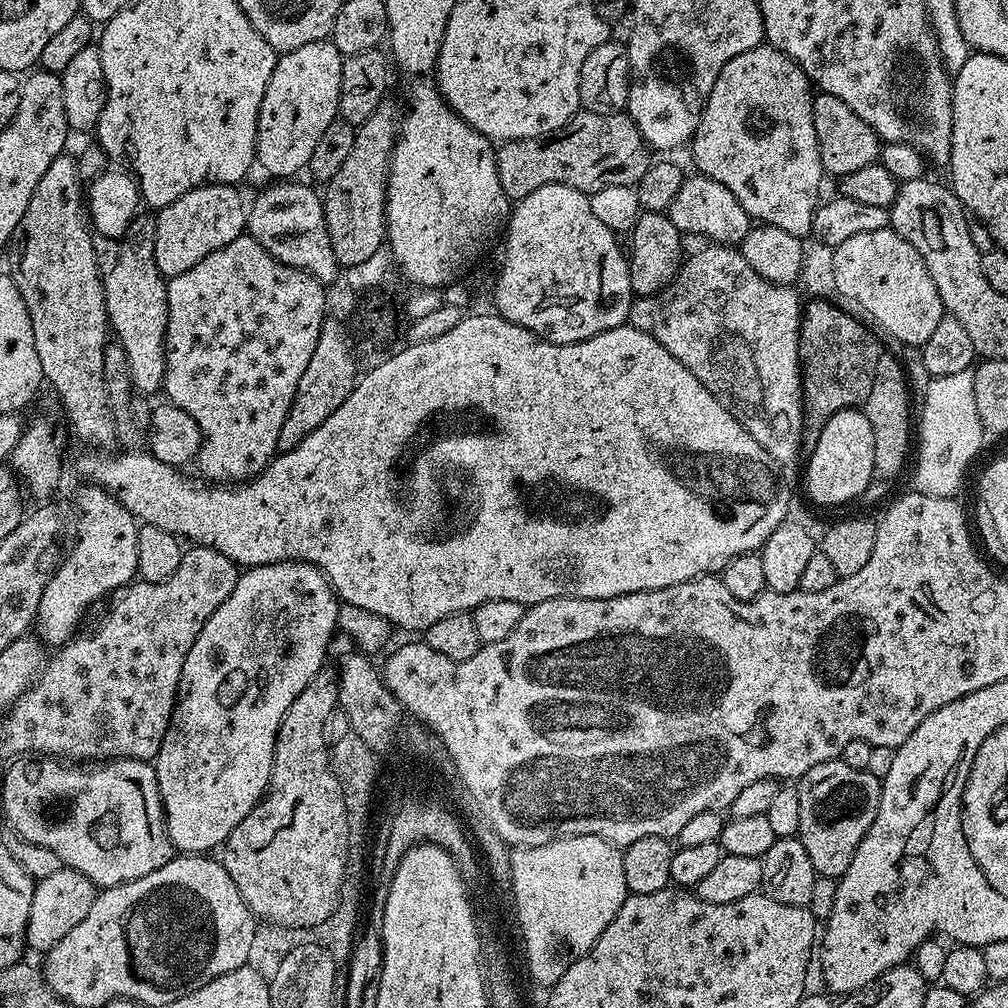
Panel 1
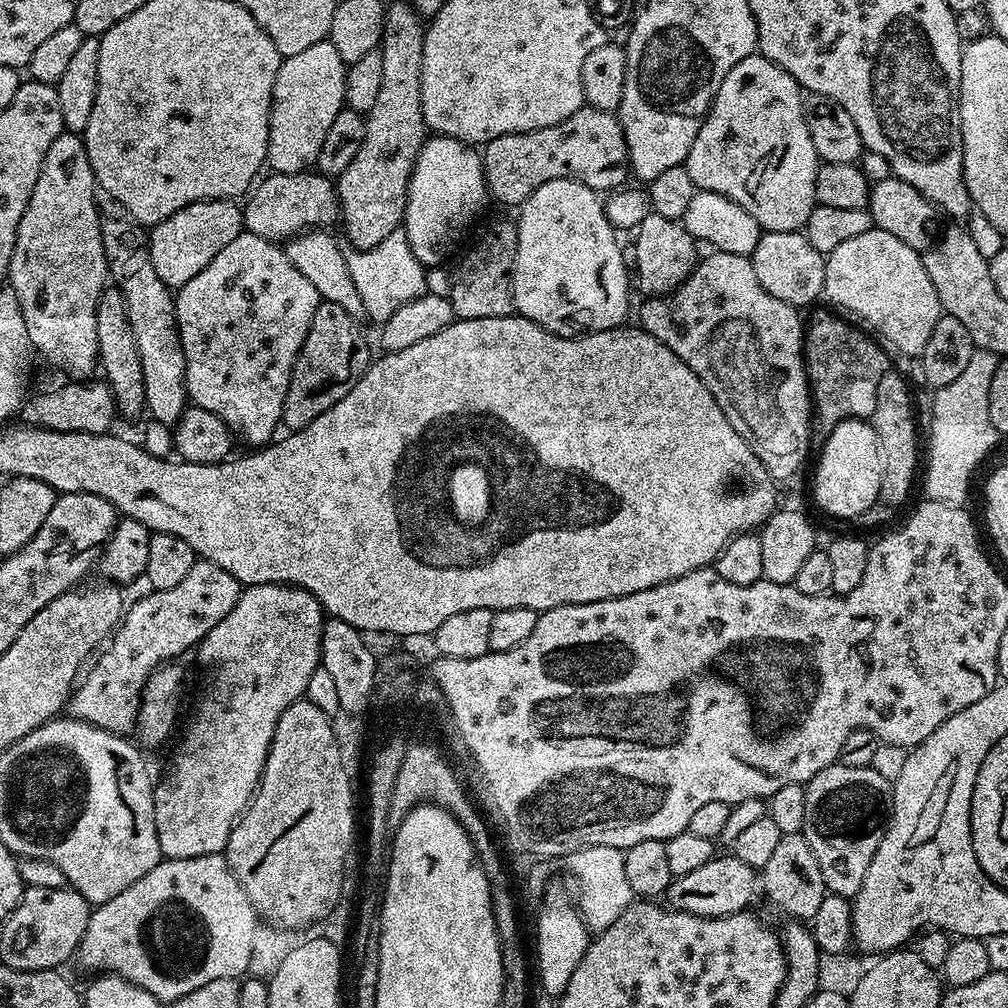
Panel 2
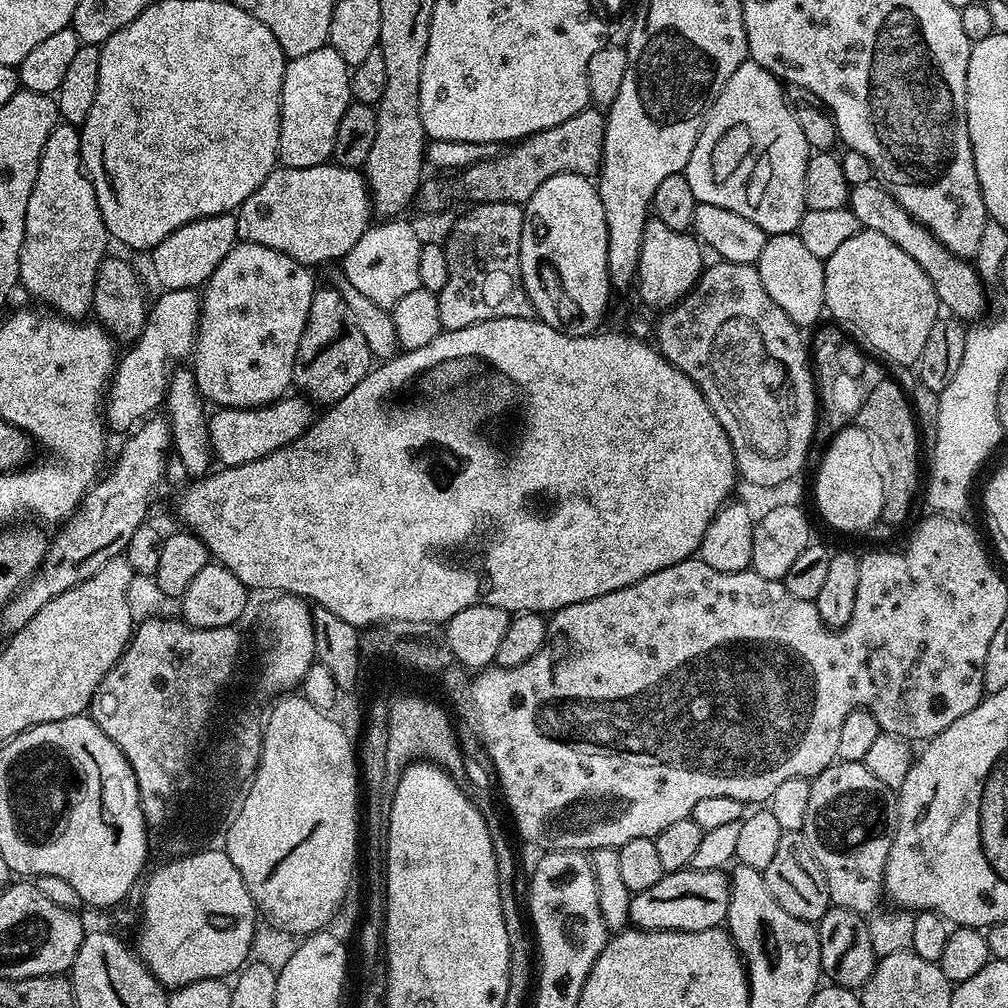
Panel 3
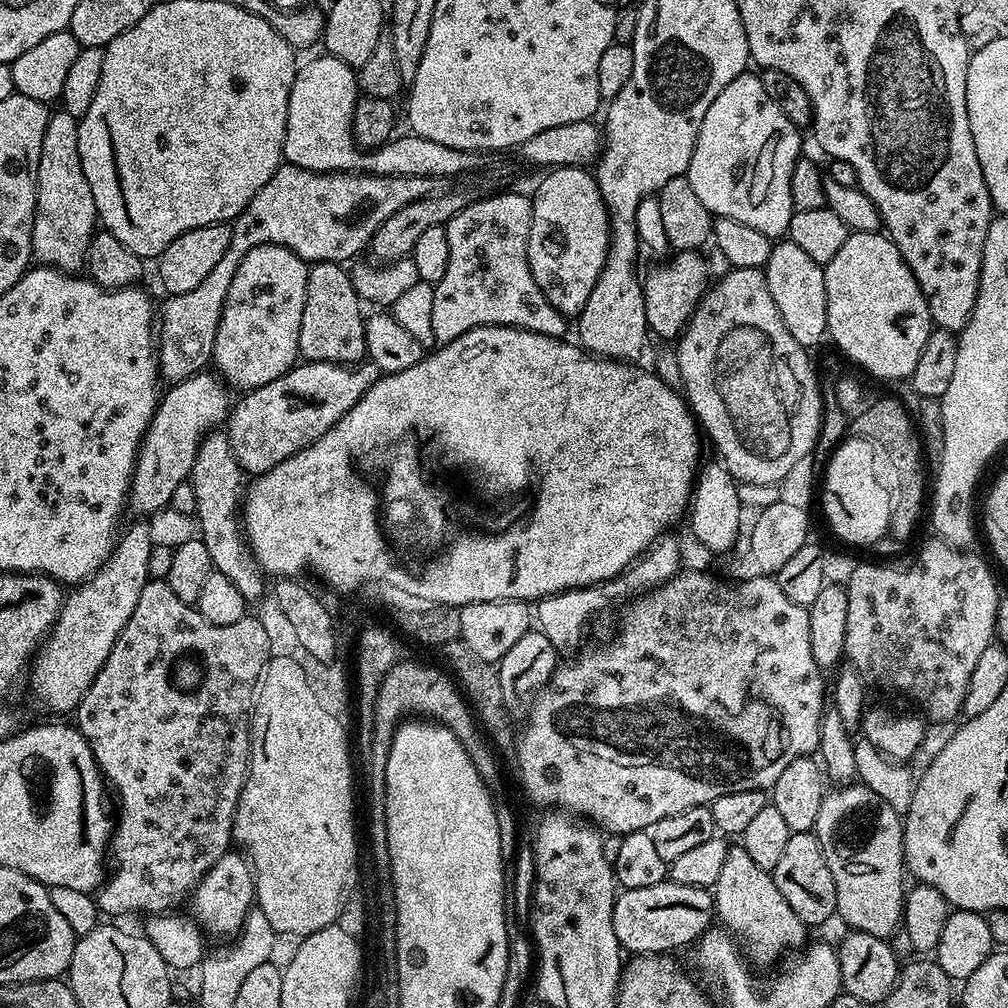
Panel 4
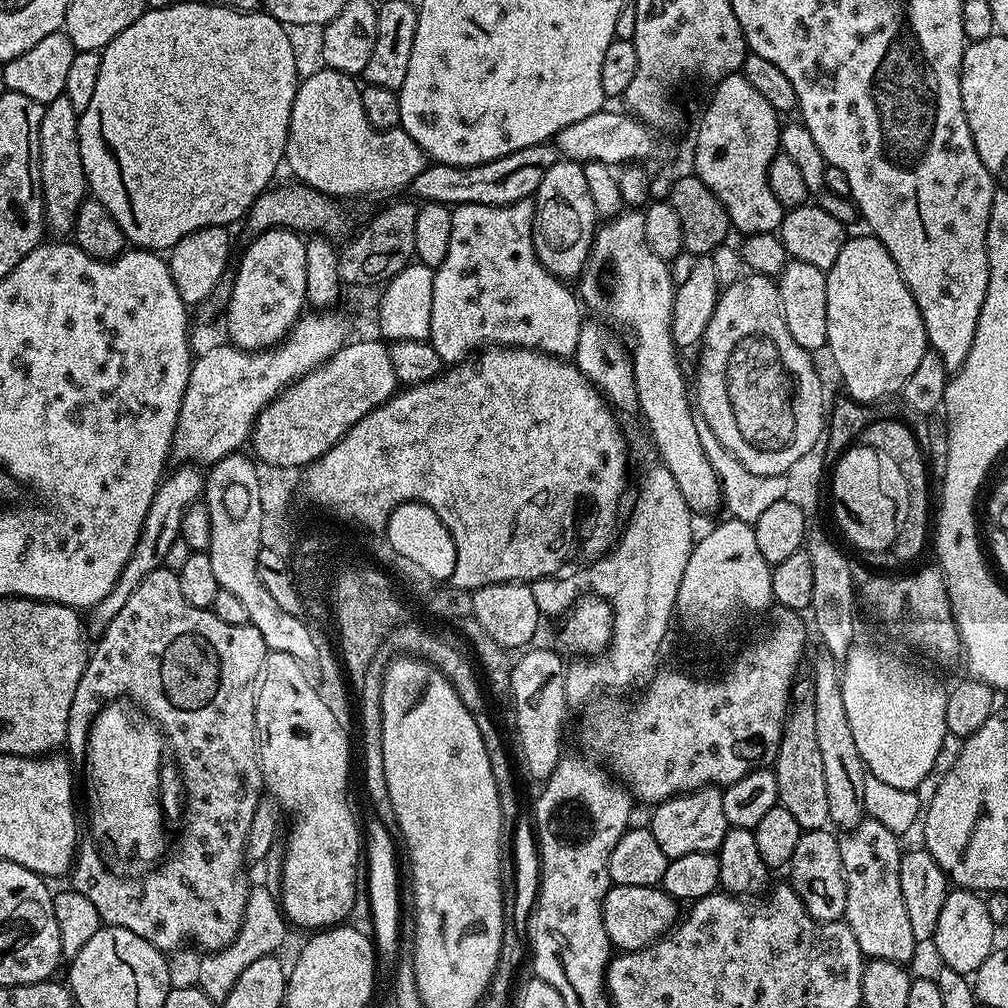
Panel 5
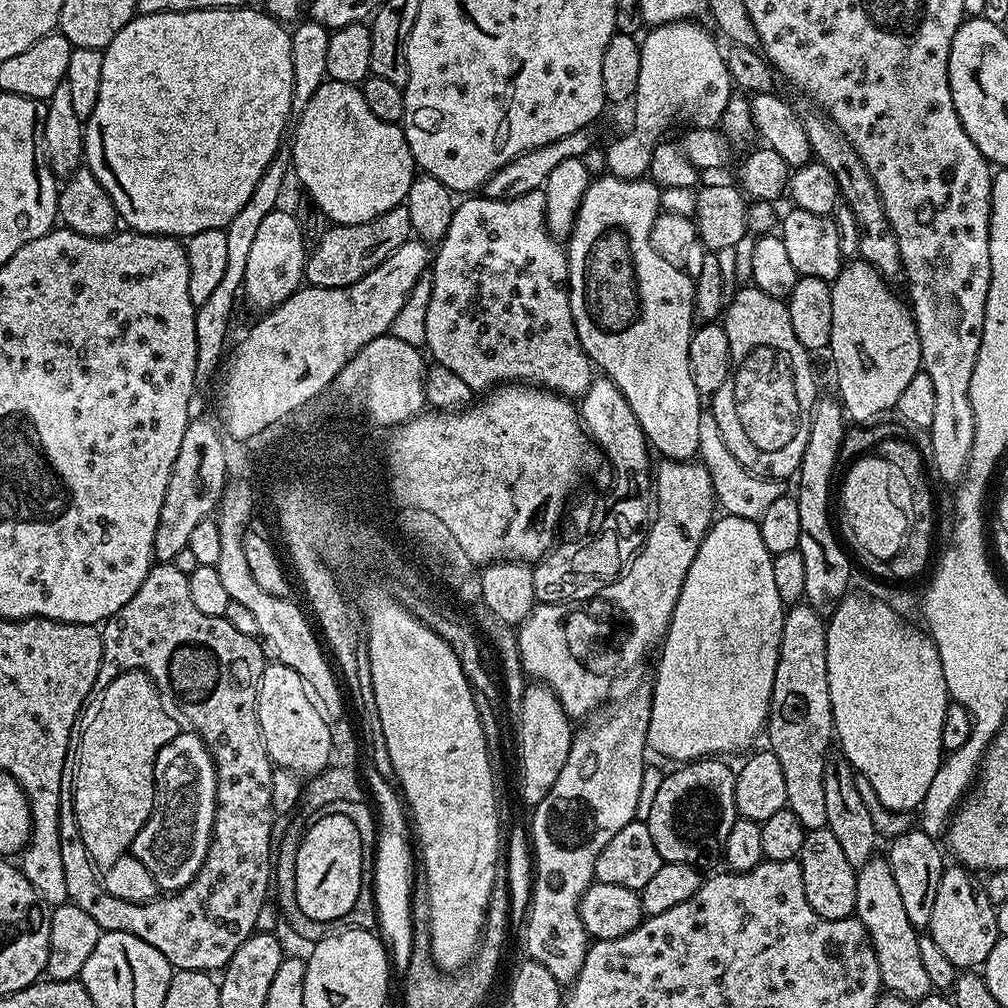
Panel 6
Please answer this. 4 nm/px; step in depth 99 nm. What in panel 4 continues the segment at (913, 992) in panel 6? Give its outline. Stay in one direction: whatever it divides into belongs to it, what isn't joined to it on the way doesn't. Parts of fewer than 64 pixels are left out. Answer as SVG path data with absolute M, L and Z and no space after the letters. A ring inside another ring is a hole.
M861 782L836 786L825 795L814 829L822 854L826 854L826 866L830 866L830 878L834 878L836 891L836 916L844 919L854 932L892 938L897 935L904 918L906 895L906 865L904 862L904 821L889 802L884 801Z

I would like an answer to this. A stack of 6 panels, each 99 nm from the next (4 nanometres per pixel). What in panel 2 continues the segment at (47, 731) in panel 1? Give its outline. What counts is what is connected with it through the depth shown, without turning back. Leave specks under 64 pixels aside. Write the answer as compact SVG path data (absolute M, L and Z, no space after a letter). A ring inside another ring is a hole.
M200 558L194 566L190 566L186 578L182 578L178 586L170 586L170 590L148 590L141 600L136 600L133 604L131 601L120 623L117 624L116 631L112 633L110 643L103 649L105 652L96 661L93 659L87 665L86 671L73 687L66 705L67 715L73 720L93 724L96 728L107 732L117 734L128 734L130 730L132 732L140 719L140 702L152 673L157 668L180 658L176 656L182 655L183 652L191 653L200 641L206 638L206 634L210 634L210 630L214 630L214 626L218 626L218 622L222 622L222 618L230 614L230 610L234 610L241 591L242 585L234 578L234 574L222 570L222 566L214 562Z

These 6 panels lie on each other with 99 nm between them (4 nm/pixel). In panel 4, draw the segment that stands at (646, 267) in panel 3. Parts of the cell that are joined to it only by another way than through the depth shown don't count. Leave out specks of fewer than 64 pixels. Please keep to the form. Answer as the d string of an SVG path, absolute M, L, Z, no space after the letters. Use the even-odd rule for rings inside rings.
M677 251L676 257L665 259L661 268L653 270L643 281L646 302L646 322L652 336L660 336L669 342L675 341L688 325L688 319L699 306L700 299L710 287L707 259L699 251Z

